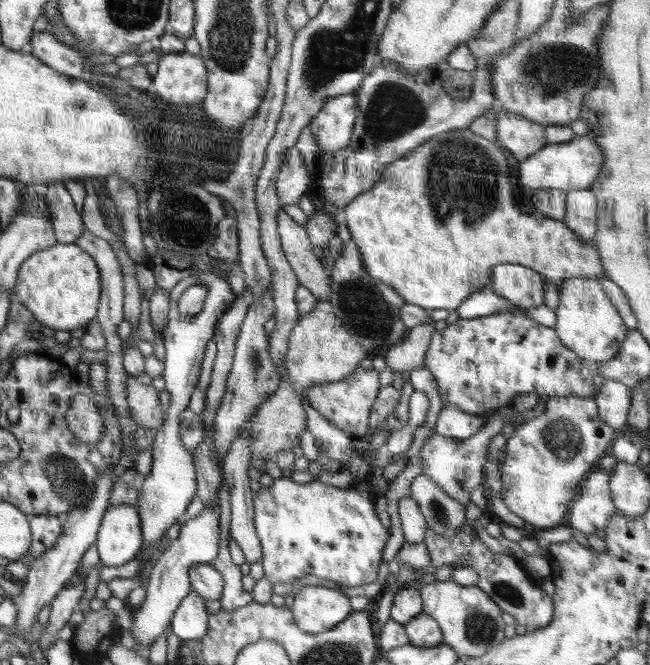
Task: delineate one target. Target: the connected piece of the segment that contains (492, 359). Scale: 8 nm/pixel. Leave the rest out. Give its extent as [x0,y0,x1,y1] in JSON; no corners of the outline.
[424,310,596,419]

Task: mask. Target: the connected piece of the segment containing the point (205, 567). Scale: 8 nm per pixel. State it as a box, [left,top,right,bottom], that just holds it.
[188,563,224,600]

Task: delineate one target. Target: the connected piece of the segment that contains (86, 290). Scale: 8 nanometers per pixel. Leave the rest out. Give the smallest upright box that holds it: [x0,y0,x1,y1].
[13,243,102,331]

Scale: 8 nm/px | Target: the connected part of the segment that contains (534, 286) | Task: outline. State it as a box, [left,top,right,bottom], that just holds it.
[490,263,545,308]

